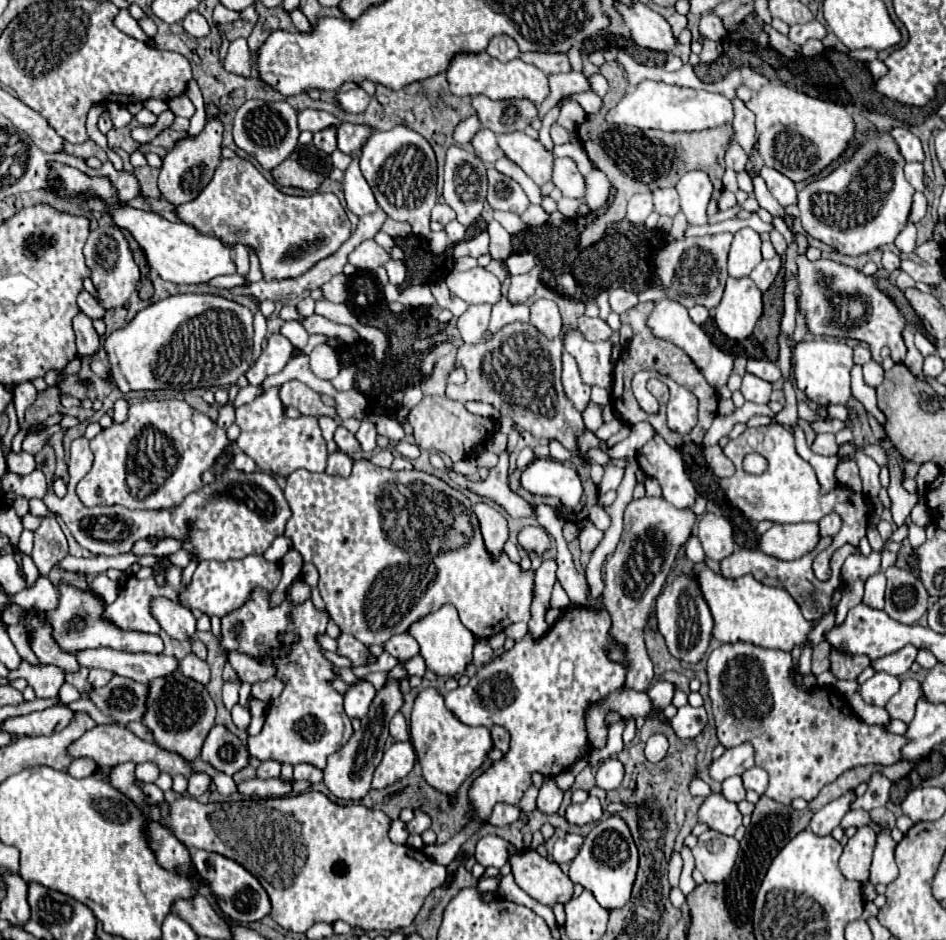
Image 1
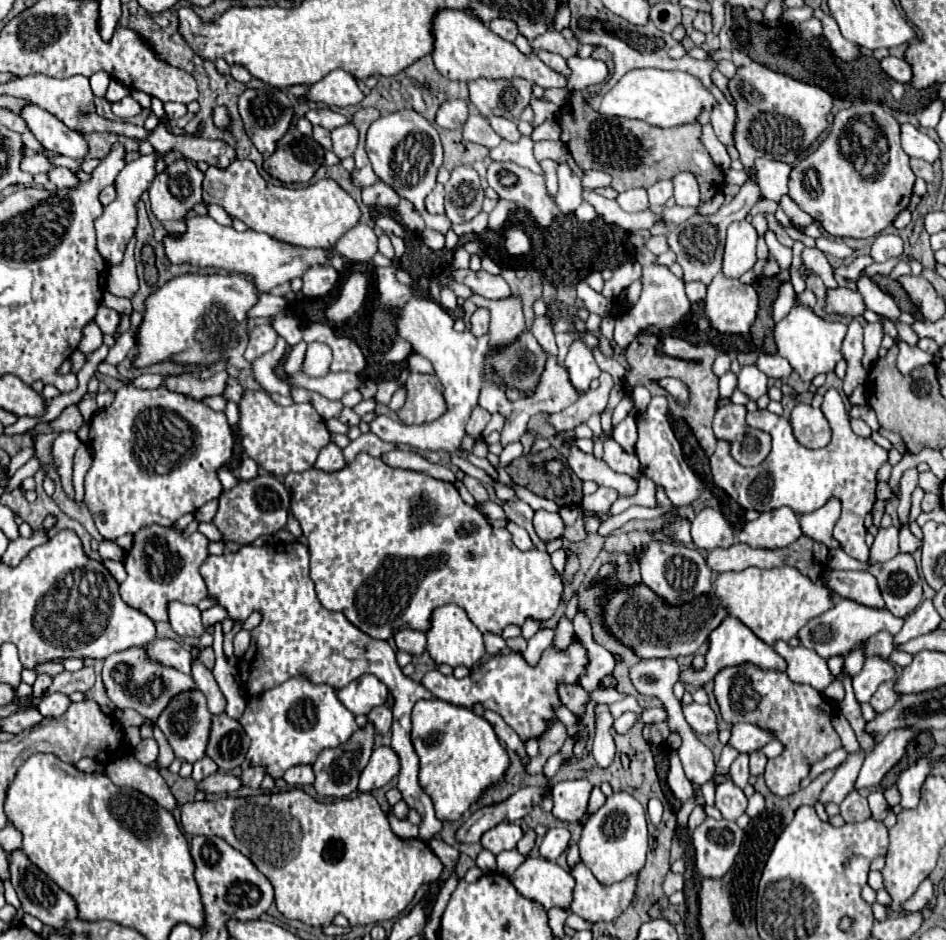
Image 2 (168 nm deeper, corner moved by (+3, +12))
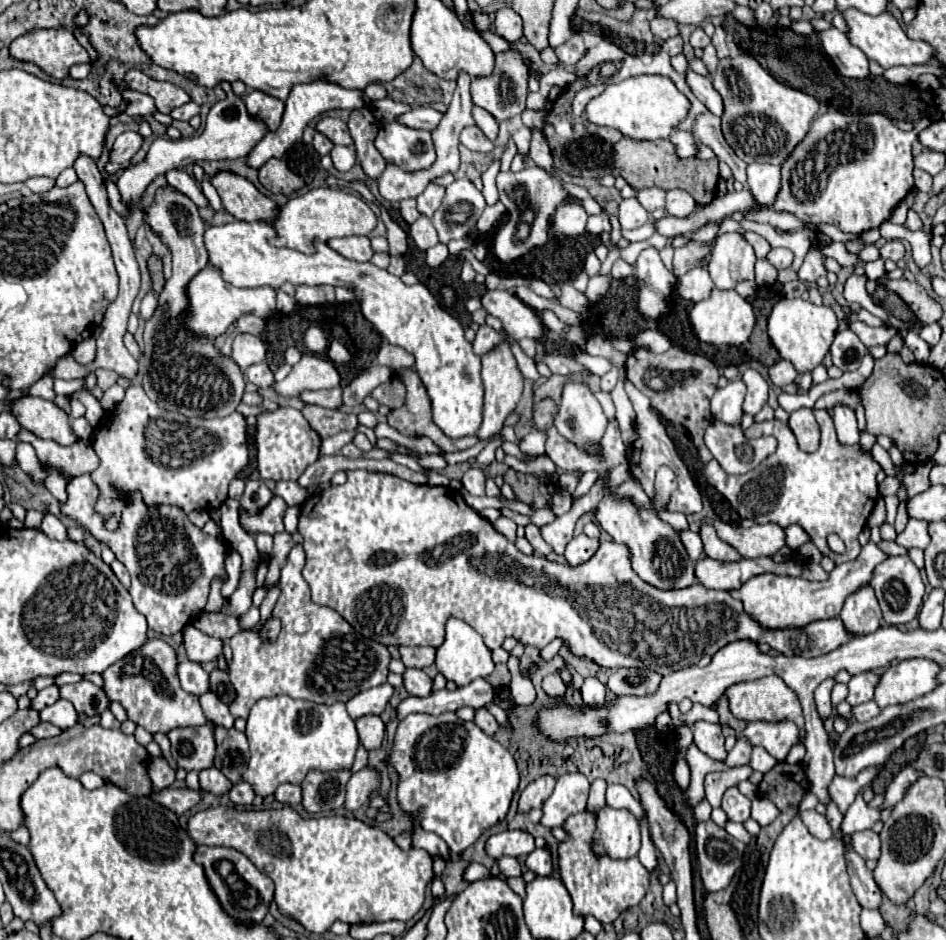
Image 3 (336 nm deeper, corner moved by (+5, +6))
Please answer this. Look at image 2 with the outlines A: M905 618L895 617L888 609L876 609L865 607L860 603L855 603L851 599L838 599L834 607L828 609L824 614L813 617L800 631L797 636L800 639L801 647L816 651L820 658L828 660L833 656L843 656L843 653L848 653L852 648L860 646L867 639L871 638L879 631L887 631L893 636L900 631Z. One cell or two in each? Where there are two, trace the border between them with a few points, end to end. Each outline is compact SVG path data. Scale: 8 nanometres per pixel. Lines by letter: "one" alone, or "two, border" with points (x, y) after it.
A: one

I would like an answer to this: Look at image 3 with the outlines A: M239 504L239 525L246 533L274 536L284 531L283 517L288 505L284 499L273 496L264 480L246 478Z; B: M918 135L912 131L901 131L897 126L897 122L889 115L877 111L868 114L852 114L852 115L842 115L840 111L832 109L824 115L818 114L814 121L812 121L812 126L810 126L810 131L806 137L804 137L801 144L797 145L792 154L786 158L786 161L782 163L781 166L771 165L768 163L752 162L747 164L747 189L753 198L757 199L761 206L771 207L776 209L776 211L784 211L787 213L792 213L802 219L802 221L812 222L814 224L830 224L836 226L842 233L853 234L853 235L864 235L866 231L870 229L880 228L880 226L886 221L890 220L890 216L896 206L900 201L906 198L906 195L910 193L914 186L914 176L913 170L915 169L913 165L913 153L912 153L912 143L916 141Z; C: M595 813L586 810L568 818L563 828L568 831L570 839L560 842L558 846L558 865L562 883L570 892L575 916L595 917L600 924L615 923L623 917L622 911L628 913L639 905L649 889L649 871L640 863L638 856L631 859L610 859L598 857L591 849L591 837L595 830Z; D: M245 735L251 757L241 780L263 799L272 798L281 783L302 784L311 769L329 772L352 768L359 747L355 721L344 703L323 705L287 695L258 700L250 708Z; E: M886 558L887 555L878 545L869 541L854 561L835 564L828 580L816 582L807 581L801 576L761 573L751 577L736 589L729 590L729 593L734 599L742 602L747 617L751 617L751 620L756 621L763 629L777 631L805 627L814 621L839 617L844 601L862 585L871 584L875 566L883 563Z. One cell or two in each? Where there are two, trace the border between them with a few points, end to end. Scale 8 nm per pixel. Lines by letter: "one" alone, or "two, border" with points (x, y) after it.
A: two, border (273, 496), (262, 508), (253, 513), (241, 507)
B: two, border (781, 166), (780, 187), (773, 205)
C: one
D: one
E: one

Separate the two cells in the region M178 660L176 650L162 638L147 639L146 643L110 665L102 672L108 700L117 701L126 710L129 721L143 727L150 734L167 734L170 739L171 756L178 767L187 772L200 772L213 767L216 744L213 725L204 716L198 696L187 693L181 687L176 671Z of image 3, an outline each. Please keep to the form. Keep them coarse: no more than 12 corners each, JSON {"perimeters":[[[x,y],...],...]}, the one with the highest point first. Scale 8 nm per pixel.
{"perimeters":[[[162,638],[102,672],[108,700],[150,734],[211,724]],[[212,724],[176,727],[167,736],[178,767],[213,767]]]}

